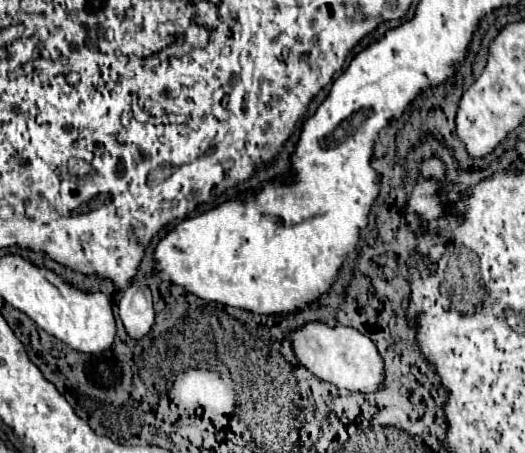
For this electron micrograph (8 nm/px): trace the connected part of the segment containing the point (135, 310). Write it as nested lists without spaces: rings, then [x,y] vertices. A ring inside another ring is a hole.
[[[131,286],[123,292],[123,298],[119,300],[119,318],[131,340],[141,340],[149,334],[155,312],[147,286]]]

